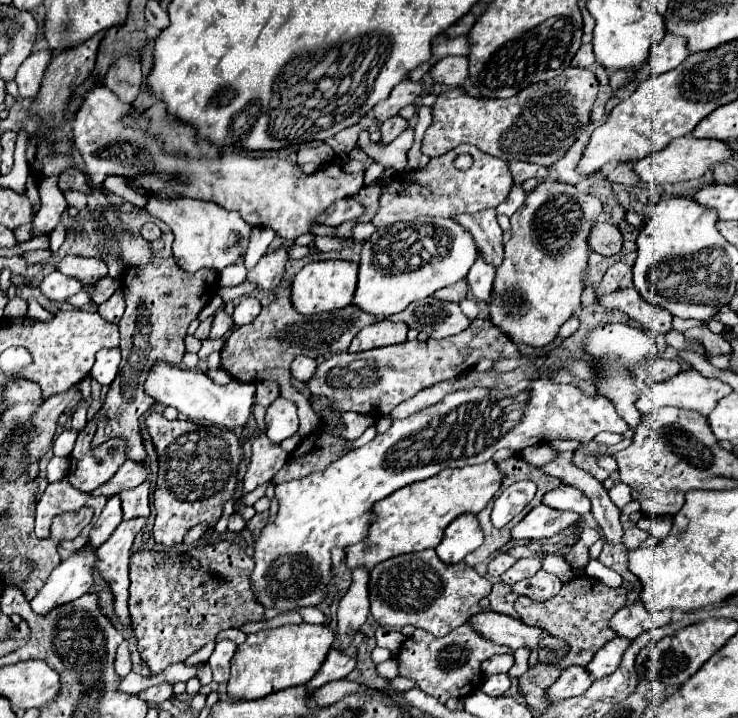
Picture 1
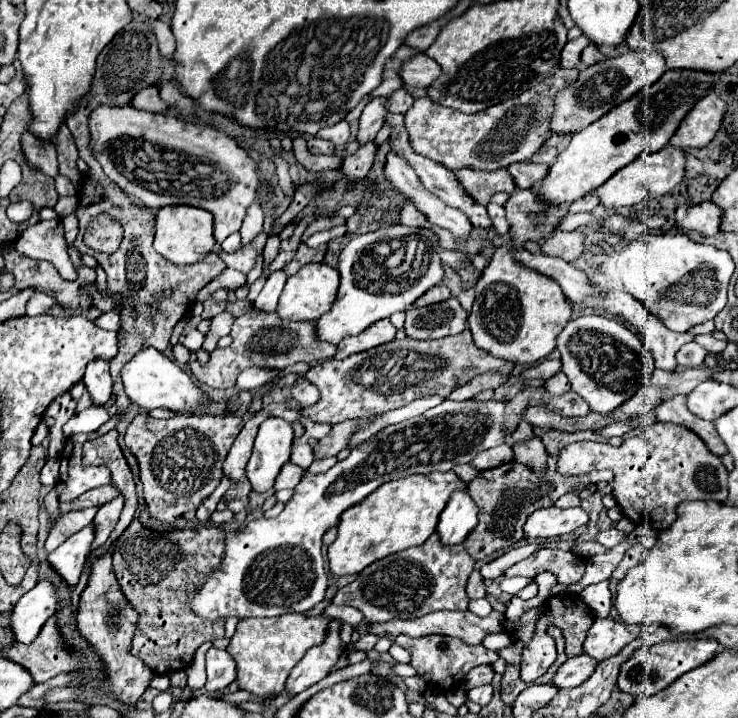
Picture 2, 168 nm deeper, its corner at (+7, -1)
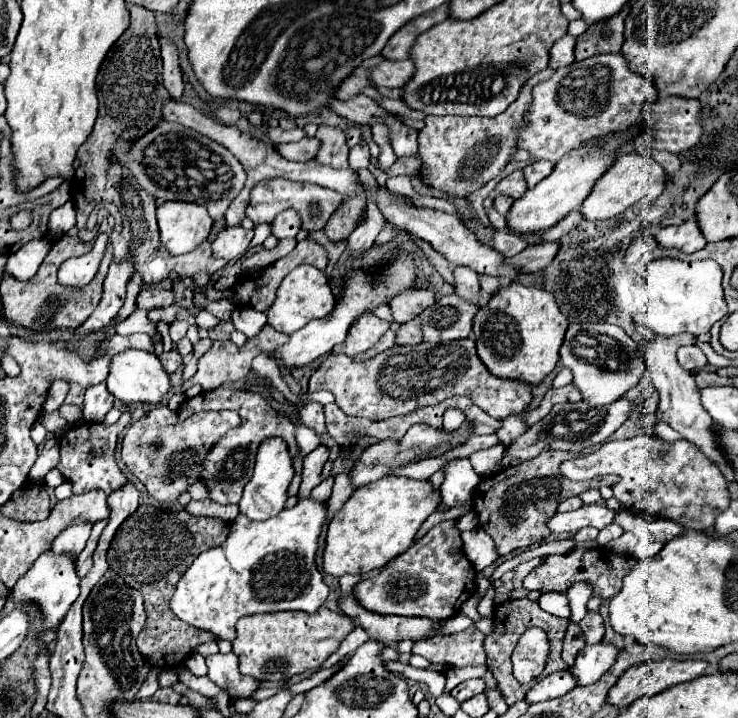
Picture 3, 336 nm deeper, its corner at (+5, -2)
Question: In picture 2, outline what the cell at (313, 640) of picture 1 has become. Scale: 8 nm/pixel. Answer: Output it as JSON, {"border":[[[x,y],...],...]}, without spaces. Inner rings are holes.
{"border":[[[285,614],[277,618],[245,618],[239,622],[227,652],[237,662],[237,678],[239,690],[247,690],[255,696],[277,696],[285,690],[289,672],[293,666],[305,656],[311,646],[319,646],[325,638],[329,618],[313,616],[307,618],[303,614]]]}

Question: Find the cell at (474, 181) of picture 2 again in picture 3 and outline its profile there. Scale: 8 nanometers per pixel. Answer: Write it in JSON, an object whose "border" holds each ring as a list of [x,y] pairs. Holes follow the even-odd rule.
{"border":[[[513,171],[513,173],[511,173],[509,177],[505,177],[505,179],[497,185],[497,189],[495,189],[495,193],[503,193],[503,195],[513,197],[513,199],[519,199],[525,191],[527,191],[527,181],[525,181],[523,171]]]}

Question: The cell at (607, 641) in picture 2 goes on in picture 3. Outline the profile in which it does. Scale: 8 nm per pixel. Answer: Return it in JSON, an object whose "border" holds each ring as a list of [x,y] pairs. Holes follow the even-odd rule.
{"border":[[[611,643],[585,645],[585,649],[577,655],[577,659],[569,667],[569,671],[577,679],[579,687],[591,685],[615,663],[617,653],[619,651]]]}

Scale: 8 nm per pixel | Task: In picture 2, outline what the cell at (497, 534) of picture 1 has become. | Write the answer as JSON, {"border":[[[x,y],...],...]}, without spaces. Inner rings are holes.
{"border":[[[549,430],[543,434],[543,442],[545,442],[545,448],[549,450],[549,462],[547,462],[547,482],[549,486],[545,486],[545,476],[539,478],[535,476],[527,466],[511,460],[511,462],[505,462],[497,468],[491,468],[491,470],[483,470],[477,474],[477,478],[473,482],[469,482],[469,494],[473,498],[473,502],[477,504],[479,508],[479,526],[477,530],[473,530],[473,534],[469,534],[469,538],[463,542],[465,550],[469,552],[469,556],[473,560],[481,560],[485,556],[489,556],[491,552],[495,550],[501,550],[501,548],[511,548],[513,544],[517,544],[521,538],[523,538],[523,524],[527,520],[527,516],[537,510],[537,508],[545,508],[545,506],[551,506],[561,494],[569,492],[573,486],[577,486],[579,482],[593,482],[593,484],[599,484],[599,482],[611,482],[613,480],[613,474],[611,472],[591,472],[591,474],[585,474],[585,476],[563,476],[557,472],[557,458],[559,458],[559,452],[563,450],[563,446],[578,441],[602,441],[607,442],[609,439],[605,439],[594,431],[583,431],[567,434],[567,432],[557,432],[557,430]]]}

